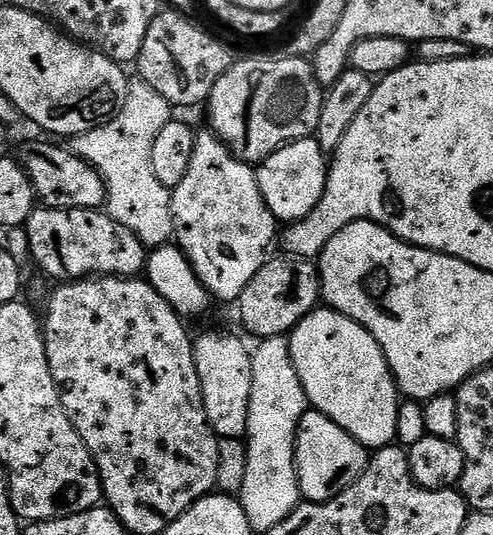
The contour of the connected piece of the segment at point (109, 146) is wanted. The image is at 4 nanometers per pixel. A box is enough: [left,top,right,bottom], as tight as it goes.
[68,78,174,250]

